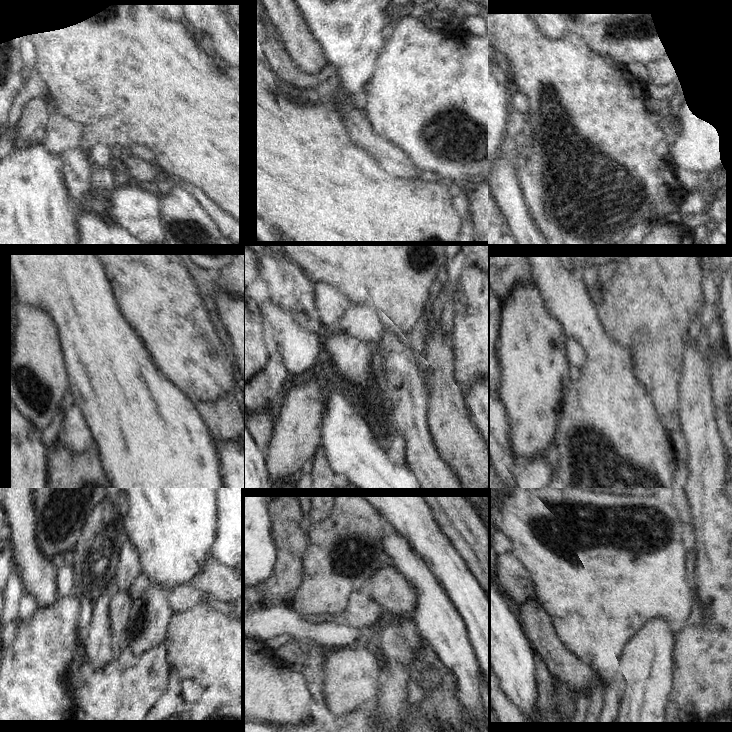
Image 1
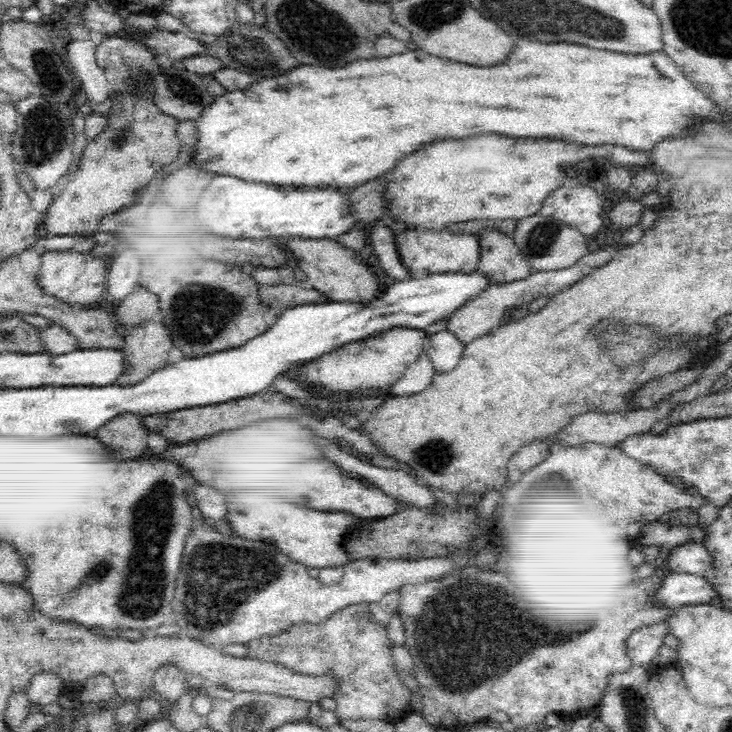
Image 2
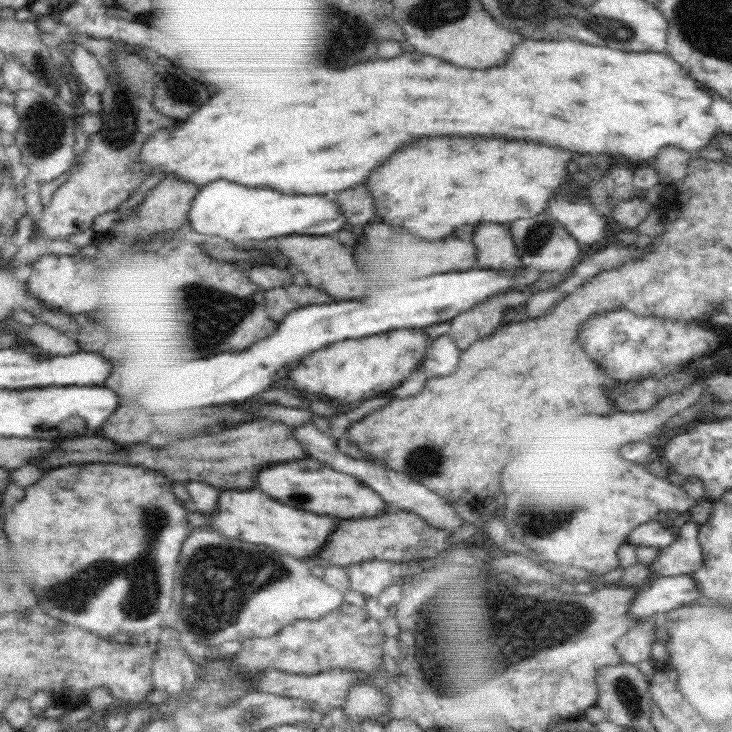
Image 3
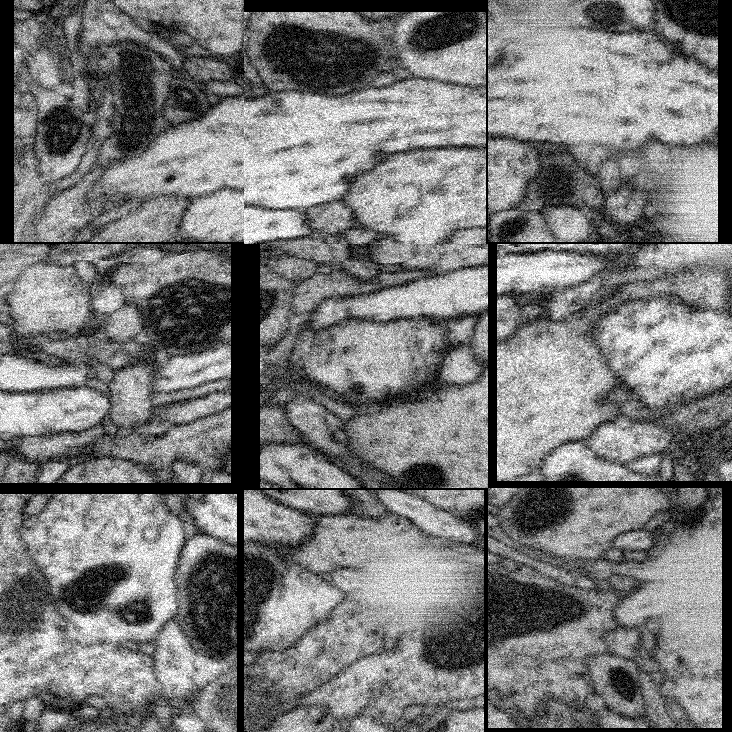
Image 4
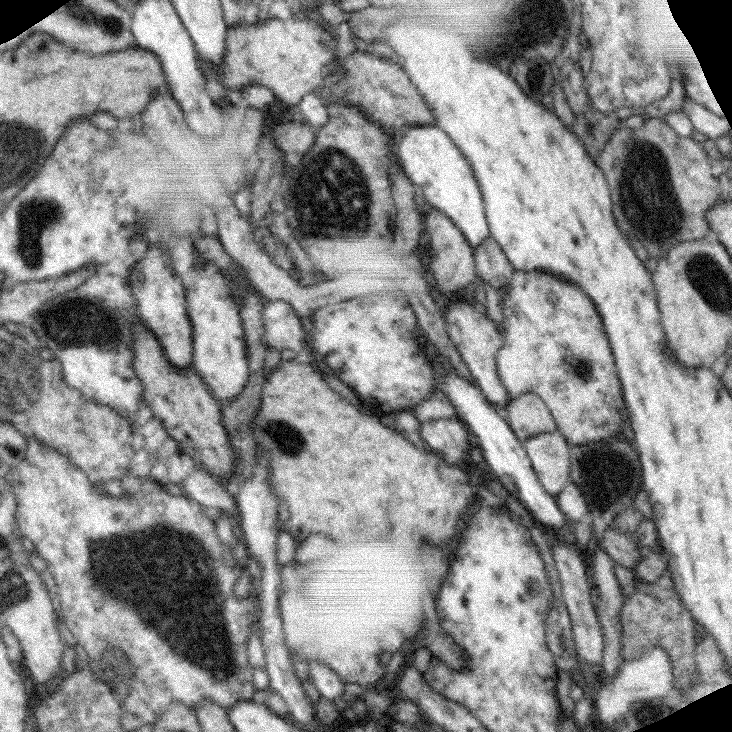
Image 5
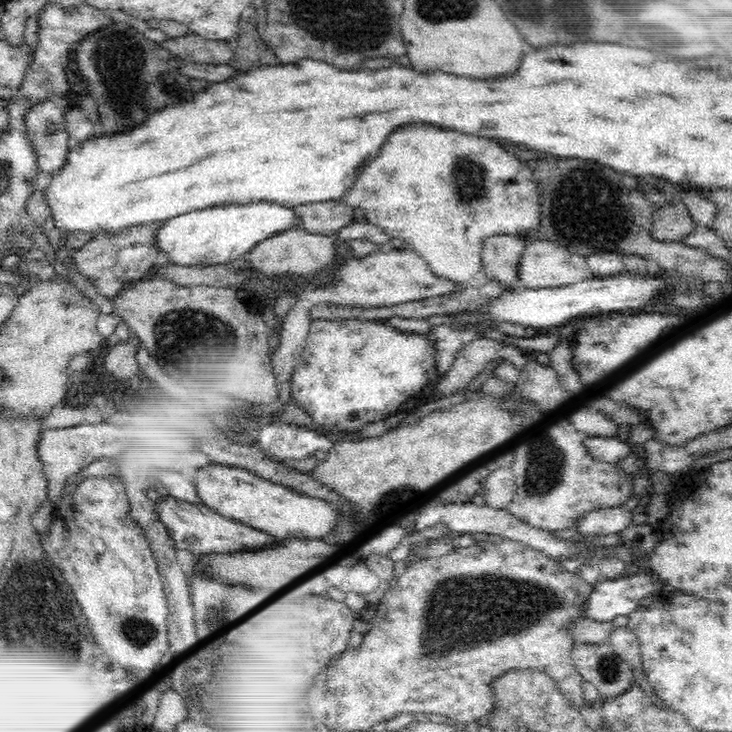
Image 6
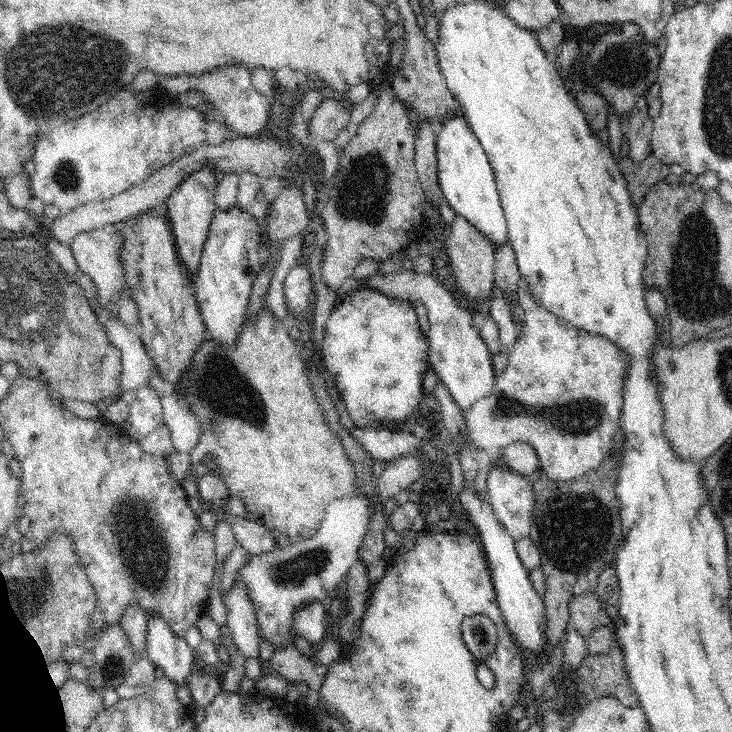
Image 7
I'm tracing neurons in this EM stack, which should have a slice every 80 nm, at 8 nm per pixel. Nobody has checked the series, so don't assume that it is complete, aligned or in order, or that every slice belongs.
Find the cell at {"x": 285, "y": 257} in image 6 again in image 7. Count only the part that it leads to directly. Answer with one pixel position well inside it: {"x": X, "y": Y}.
{"x": 471, "y": 256}

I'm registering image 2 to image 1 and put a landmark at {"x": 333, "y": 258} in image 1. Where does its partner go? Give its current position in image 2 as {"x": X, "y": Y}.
{"x": 489, "y": 363}

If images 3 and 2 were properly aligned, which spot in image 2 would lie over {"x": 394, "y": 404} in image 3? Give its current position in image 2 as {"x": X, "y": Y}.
{"x": 394, "y": 404}

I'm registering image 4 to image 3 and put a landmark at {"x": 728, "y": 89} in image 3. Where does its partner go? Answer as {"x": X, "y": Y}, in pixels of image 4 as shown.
{"x": 706, "y": 64}

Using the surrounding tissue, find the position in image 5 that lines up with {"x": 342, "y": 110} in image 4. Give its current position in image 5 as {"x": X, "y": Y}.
{"x": 606, "y": 233}

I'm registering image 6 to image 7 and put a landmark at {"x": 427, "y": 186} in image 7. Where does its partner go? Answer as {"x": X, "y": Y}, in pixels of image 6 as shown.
{"x": 204, "y": 283}

